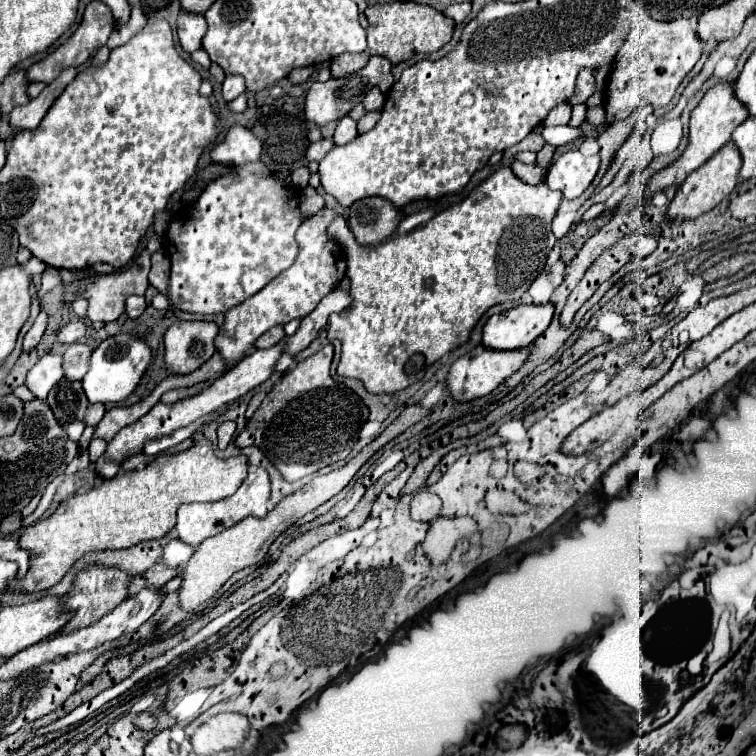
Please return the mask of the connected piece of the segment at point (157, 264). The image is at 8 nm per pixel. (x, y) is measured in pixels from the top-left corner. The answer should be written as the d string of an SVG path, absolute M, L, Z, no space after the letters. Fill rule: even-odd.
M156 251L152 255L152 269L150 269L150 283L168 297L168 275L170 275L170 259L164 251Z

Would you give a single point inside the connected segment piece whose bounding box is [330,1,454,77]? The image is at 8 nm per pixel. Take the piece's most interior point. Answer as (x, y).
(396, 31)

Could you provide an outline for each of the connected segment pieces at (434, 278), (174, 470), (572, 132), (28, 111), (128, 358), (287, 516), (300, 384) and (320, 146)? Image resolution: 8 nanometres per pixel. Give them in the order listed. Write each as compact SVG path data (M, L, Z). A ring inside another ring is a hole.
M502 167L478 185L462 203L440 211L418 229L380 243L366 253L364 247L352 239L346 219L334 215L332 225L328 225L328 237L344 247L348 265L346 275L352 279L350 307L332 313L328 319L328 339L342 341L342 357L336 369L338 375L360 379L370 393L396 393L414 381L404 373L404 363L410 355L422 353L428 365L432 365L444 353L466 343L472 327L492 305L518 301L530 283L544 271L548 253L556 243L550 223L560 199L560 191L552 191L544 183L526 185L510 167Z
M202 439L188 451L156 457L142 471L130 471L130 473L124 473L122 477L102 481L100 487L94 487L84 493L76 493L70 499L62 501L60 507L54 511L54 515L24 529L18 543L20 543L20 547L34 551L36 559L30 561L30 569L28 569L26 577L12 579L8 583L8 587L18 589L18 591L44 591L44 589L50 589L52 585L56 585L64 577L64 573L72 567L72 563L78 561L88 551L124 549L124 547L138 545L140 541L160 539L176 525L176 509L180 507L180 503L226 499L232 493L236 493L240 483L246 479L246 473L248 473L248 457L246 455L218 459L212 451L212 443L208 439Z
M564 125L564 127L544 127L542 137L544 137L546 143L560 147L560 145L566 145L566 143L570 143L570 141L582 137L582 133L584 133L582 127L576 127L576 129L574 129L574 127Z
M76 69L62 71L50 85L44 87L44 91L36 99L30 99L30 103L26 103L22 107L14 107L10 113L10 127L12 129L30 129L30 131L36 129L40 125L40 121L44 119L44 115L48 113L48 109L52 107L52 103L74 81L76 73L78 73Z
M126 331L102 341L92 351L88 373L82 379L82 387L84 387L88 401L90 403L116 403L116 401L126 399L140 383L140 377L144 375L150 359L152 359L150 347L142 339L130 337Z
M410 405L406 407L400 417L396 421L392 421L372 443L368 443L352 461L348 461L344 467L340 469L334 469L330 471L328 475L320 475L320 477L314 477L308 485L304 485L300 491L284 497L264 519L256 519L256 517L248 517L248 519L242 519L240 523L236 523L234 527L228 527L224 531L220 531L218 535L212 535L208 539L204 539L194 555L190 557L190 561L184 565L180 577L182 577L182 585L180 585L180 607L184 611L194 611L196 607L200 607L202 603L206 603L208 599L212 599L216 595L216 591L240 569L244 567L250 567L254 563L258 563L266 553L268 553L268 547L272 545L272 541L284 533L292 523L296 523L302 515L306 515L308 511L314 511L316 507L320 507L322 503L326 503L328 499L332 499L334 495L338 495L350 481L352 477L358 473L358 469L378 451L382 449L388 441L392 441L394 437L398 437L402 431L406 431L410 425L414 425L416 421L424 419L430 411L424 409L422 405Z
M326 345L316 355L290 369L264 397L252 419L246 423L246 429L234 441L240 449L256 445L288 481L298 481L326 465L344 461L352 441L368 421L368 407L362 399L330 377L332 355L334 347Z
M322 139L318 143L312 143L306 151L306 159L308 161L322 161L324 155L334 147L334 141L332 139Z

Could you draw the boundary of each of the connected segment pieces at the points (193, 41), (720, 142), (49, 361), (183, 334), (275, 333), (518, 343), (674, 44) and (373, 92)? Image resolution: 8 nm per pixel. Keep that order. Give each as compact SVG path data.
M178 13L178 39L186 53L200 49L200 41L206 33L206 19L200 13Z
M730 83L714 85L714 87L704 95L704 99L698 103L698 107L696 107L696 109L692 111L692 115L690 115L688 147L684 149L684 153L682 153L674 163L670 163L668 167L656 171L656 173L648 179L646 187L642 189L642 193L630 197L630 203L632 203L632 205L646 205L656 193L660 193L660 191L664 191L664 189L676 185L676 183L680 181L680 173L690 175L692 171L696 171L698 167L702 167L702 165L708 161L708 157L712 157L720 147L724 147L724 145L728 143L732 131L734 131L740 123L744 123L746 117L748 117L748 111L736 101L736 97L734 97L734 87L732 87Z
M44 355L30 371L26 377L26 387L34 393L38 399L46 399L50 389L64 377L62 371L62 357L60 355Z
M178 321L168 327L164 337L166 347L166 367L172 373L192 373L202 363L206 363L214 355L214 337L218 333L218 325L214 321Z
M276 325L276 327L272 327L270 331L266 331L260 339L256 339L256 347L258 347L258 349L272 347L272 345L276 345L282 337L284 337L284 327L282 327L282 325Z
M520 305L492 315L482 331L482 345L494 351L524 349L540 337L552 321L552 305Z
M648 13L632 19L630 33L614 57L614 69L604 93L608 123L626 119L634 109L654 105L664 107L672 101L678 85L702 55L702 43L696 37L694 21L676 19L672 23L654 21Z
M376 86L373 87L365 95L362 104L367 111L380 110L380 107L384 105L384 95L382 95L382 91Z

